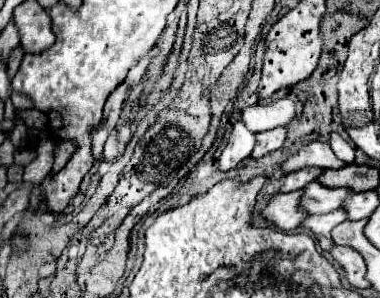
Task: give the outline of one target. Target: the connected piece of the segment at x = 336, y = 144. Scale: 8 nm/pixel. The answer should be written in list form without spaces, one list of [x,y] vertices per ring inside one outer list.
[[[331,133],[331,137],[329,137],[329,145],[331,145],[335,157],[339,157],[343,163],[349,165],[349,163],[355,159],[355,151],[353,151],[353,147],[351,147],[339,133]]]

